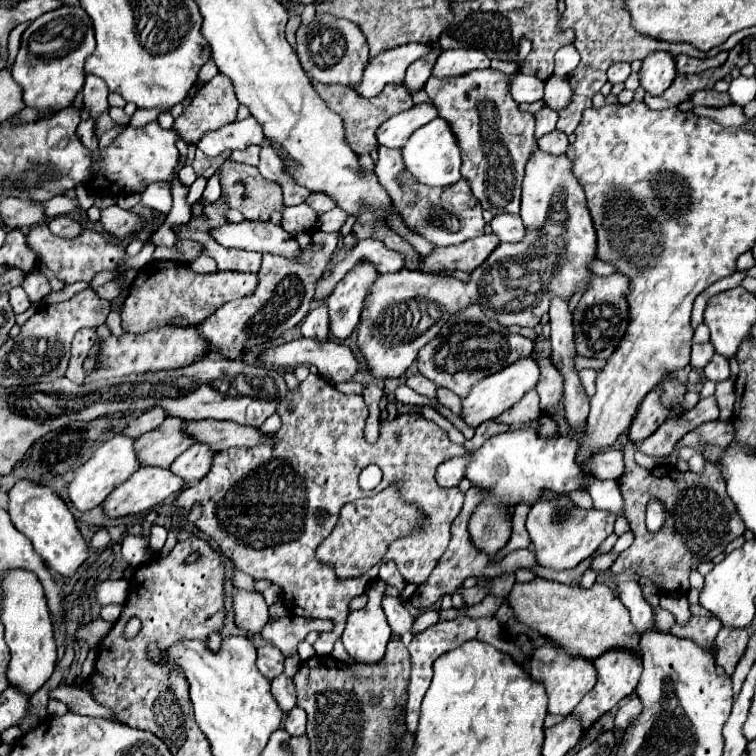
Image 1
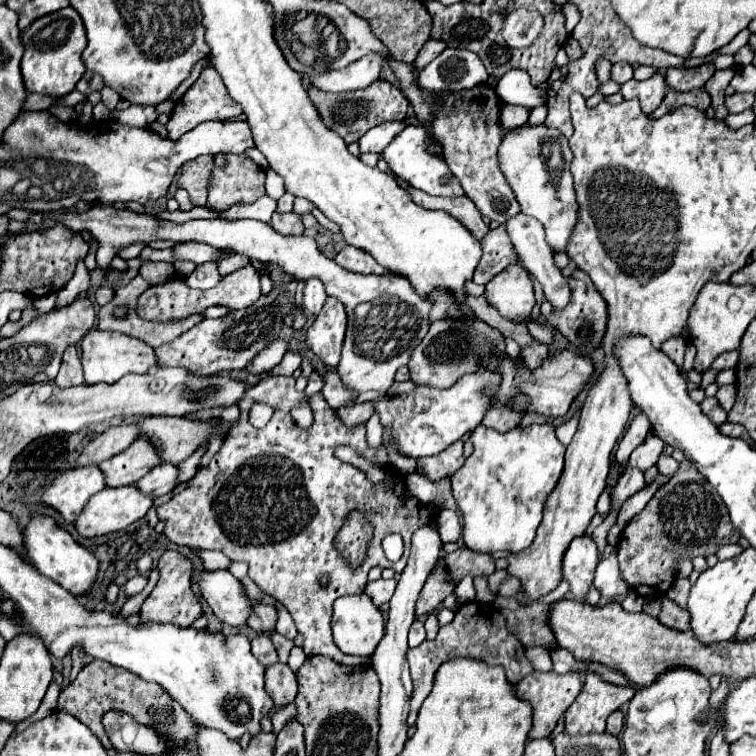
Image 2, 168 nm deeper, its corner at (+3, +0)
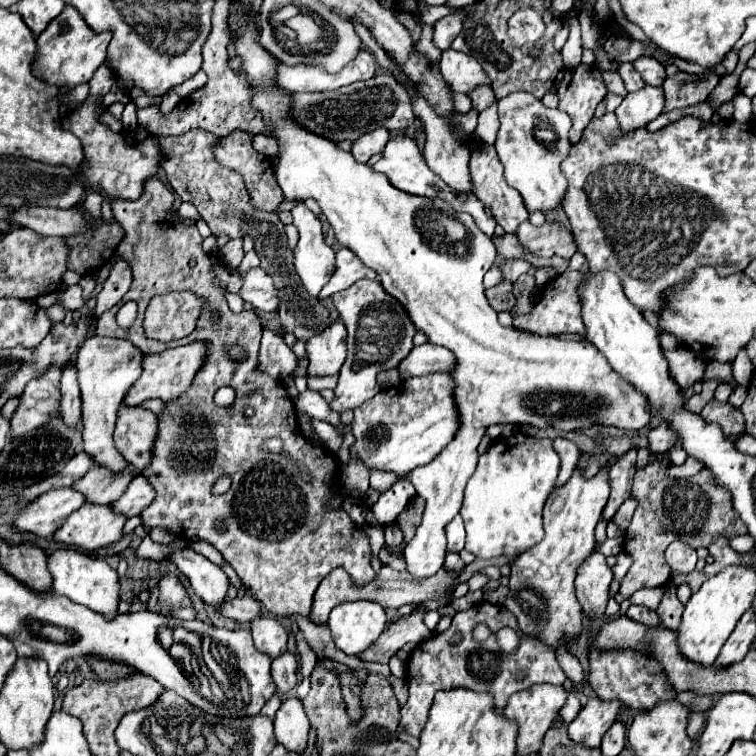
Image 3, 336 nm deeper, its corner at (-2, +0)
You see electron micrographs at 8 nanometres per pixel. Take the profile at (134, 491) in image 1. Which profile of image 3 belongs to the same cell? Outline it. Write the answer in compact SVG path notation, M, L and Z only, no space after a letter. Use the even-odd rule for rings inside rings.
M84 503L64 521L62 527L58 527L58 531L52 535L52 541L62 543L64 547L96 551L120 541L124 523L126 517L114 515L110 505Z

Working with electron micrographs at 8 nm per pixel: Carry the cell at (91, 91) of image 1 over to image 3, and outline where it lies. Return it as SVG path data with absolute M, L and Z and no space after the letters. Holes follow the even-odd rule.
M102 65L94 73L94 77L90 79L90 93L92 95L106 95L112 89L112 85L114 85L114 73L110 67Z

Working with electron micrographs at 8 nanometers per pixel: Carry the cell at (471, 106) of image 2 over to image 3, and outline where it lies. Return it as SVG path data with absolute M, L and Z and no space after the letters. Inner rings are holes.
M480 143L478 147L472 149L472 157L470 157L470 175L472 175L472 183L474 183L474 195L486 205L490 207L494 219L502 225L502 229L506 233L516 233L518 225L522 221L528 219L528 211L524 207L524 201L522 197L518 195L516 189L512 189L504 175L502 175L502 165L498 161L498 155L496 155L496 149L494 145L486 145L486 143Z

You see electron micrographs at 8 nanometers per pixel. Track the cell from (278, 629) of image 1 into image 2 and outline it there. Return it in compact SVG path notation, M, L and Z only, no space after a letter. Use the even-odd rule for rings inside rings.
M253 605L253 615L249 617L247 625L255 633L273 633L277 623L277 611L271 605Z

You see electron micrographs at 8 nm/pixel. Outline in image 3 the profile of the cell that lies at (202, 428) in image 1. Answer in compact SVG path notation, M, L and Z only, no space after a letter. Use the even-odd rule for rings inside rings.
M122 405L118 409L118 419L116 419L116 429L114 429L116 449L138 471L148 467L150 463L150 449L158 433L156 423L158 423L156 415L142 407Z

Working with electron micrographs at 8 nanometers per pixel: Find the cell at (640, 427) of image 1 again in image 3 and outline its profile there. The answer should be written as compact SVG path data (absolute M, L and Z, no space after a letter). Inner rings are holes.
M636 449L628 451L624 457L620 457L608 471L612 491L610 491L610 499L604 507L604 513L602 513L602 519L606 523L612 521L618 507L630 497L630 485L632 485L634 473L636 473Z

